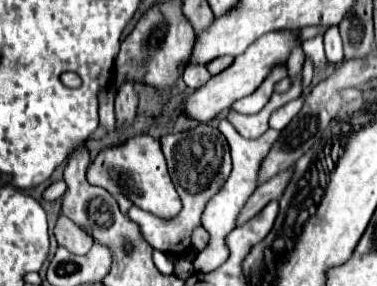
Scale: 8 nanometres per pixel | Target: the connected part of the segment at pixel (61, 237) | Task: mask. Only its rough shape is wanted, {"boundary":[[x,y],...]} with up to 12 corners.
{"boundary":[[63,215],[55,225],[61,247],[85,255],[93,245],[91,235]]}

